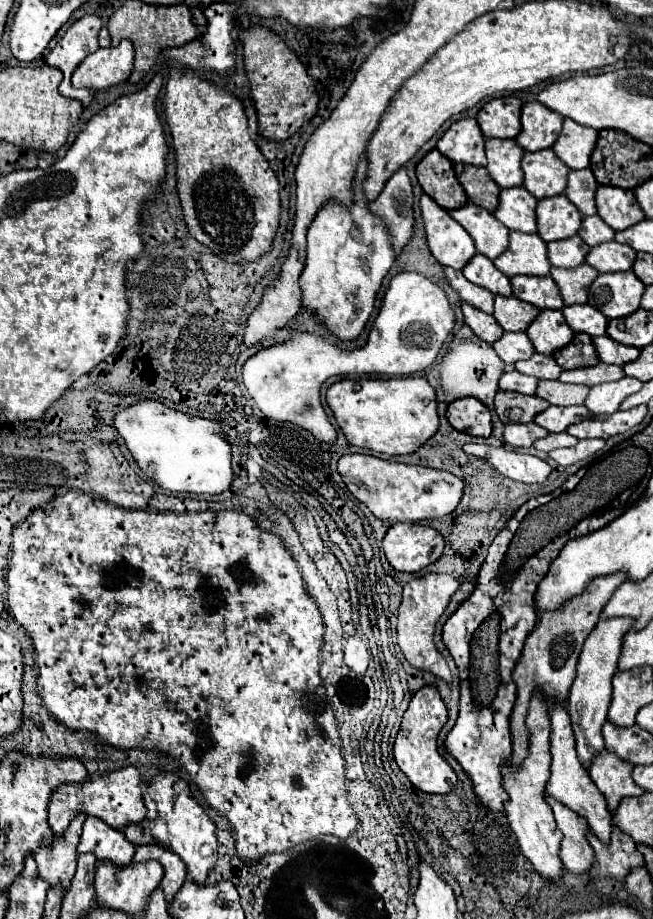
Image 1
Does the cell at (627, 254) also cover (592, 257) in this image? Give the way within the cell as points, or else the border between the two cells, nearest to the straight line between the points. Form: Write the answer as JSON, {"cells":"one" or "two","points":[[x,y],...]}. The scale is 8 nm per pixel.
{"cells":"one","points":[[621,249]]}

